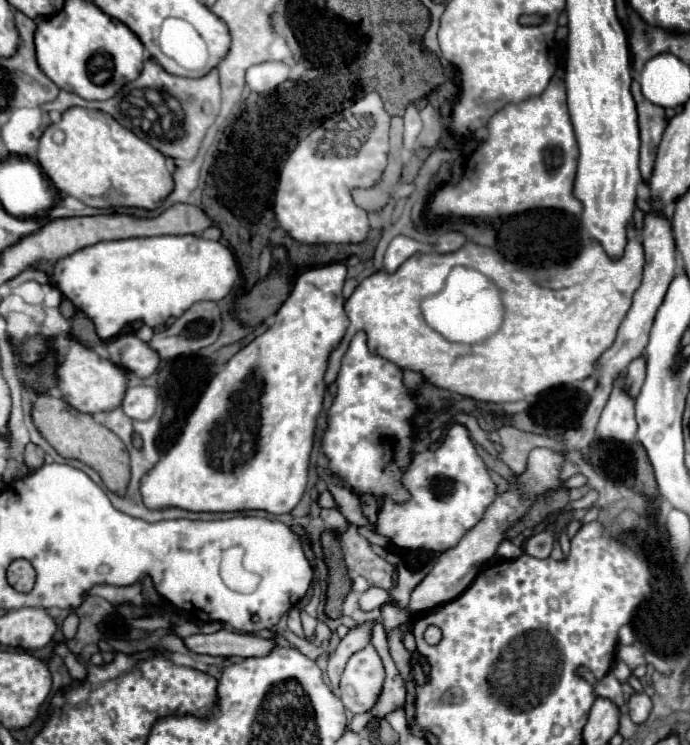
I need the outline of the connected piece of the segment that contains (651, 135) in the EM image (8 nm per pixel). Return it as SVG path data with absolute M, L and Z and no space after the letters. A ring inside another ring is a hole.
M633 80L631 84L631 94L637 104L637 116L639 116L637 122L639 122L639 136L641 136L641 176L643 182L647 184L655 164L655 150L659 148L663 130L667 126L667 118L665 118L665 108L655 106L647 98L643 98L637 80Z

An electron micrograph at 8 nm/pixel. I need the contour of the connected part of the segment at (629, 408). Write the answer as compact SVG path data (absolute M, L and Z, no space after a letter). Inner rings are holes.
M621 372L615 382L613 382L613 390L609 394L609 402L605 404L601 418L599 418L599 426L597 426L597 438L607 440L619 440L619 442L633 442L635 440L635 430L637 430L637 422L635 422L635 398L631 398L625 392L623 386L623 378L627 376L627 372Z

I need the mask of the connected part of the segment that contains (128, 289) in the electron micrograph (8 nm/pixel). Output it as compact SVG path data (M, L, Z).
M195 234L99 242L53 264L53 280L57 288L93 320L97 336L103 342L109 342L119 336L135 320L141 320L147 326L155 328L165 324L171 316L179 318L195 302L219 302L233 290L237 278L239 268L233 252L219 240L205 240L203 236Z

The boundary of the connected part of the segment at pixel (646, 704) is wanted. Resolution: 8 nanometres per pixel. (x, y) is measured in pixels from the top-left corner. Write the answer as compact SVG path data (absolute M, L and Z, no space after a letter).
M645 692L643 694L633 694L631 700L627 702L627 706L629 706L631 720L637 722L637 724L641 724L641 722L647 720L647 716L651 712L651 698Z

